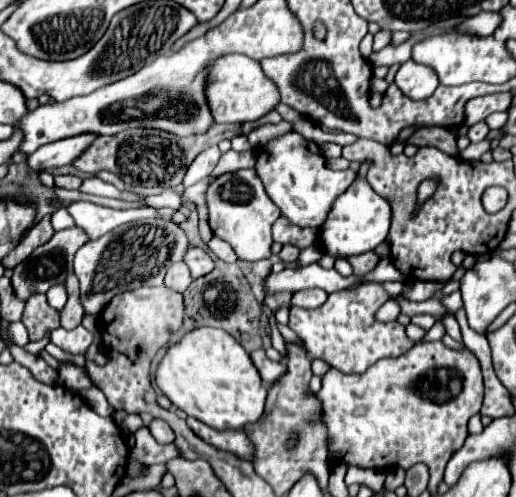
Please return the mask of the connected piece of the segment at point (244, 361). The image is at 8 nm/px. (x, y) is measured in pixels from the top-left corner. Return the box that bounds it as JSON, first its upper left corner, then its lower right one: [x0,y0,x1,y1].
[155,327,269,429]

